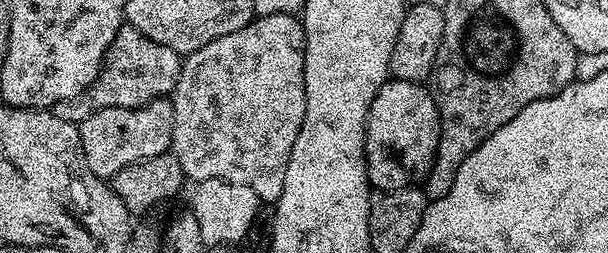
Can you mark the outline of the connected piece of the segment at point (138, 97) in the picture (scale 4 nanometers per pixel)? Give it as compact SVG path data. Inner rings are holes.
M125 25L117 33L117 37L113 37L103 58L103 68L99 70L95 82L75 99L56 106L54 113L61 117L61 121L78 125L93 111L106 107L143 107L174 92L180 66L181 56L169 49L169 45L157 45L157 41L149 41L149 37L145 37L145 33L141 33L136 27Z

